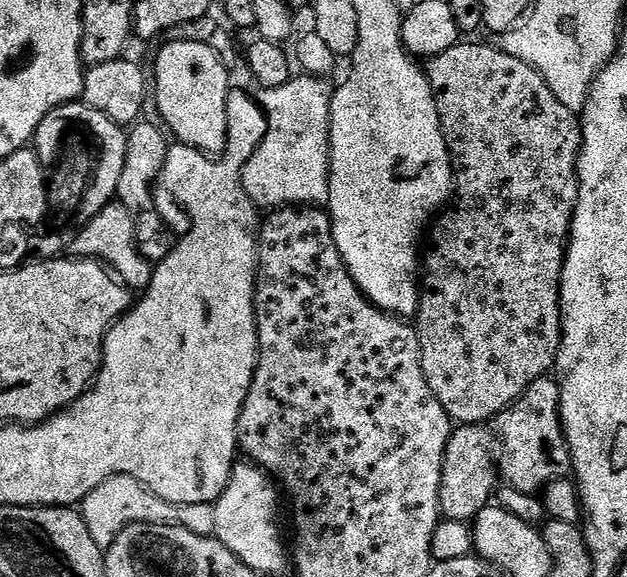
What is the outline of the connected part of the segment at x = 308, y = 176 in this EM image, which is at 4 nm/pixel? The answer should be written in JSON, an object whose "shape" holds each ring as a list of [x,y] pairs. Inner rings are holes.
{"shape":[[[295,75],[281,87],[264,89],[257,100],[267,117],[265,139],[243,168],[243,190],[256,208],[321,207],[328,201],[331,174],[331,94],[333,85],[322,76]]]}

